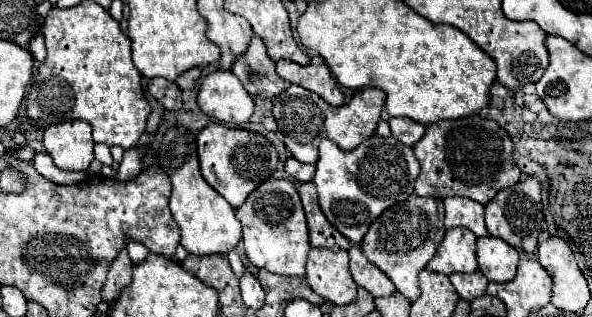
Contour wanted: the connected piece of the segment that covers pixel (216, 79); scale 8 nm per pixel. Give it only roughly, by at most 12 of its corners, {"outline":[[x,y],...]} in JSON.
{"outline":[[235,74],[203,78],[197,104],[225,124],[245,124],[253,98]]}

